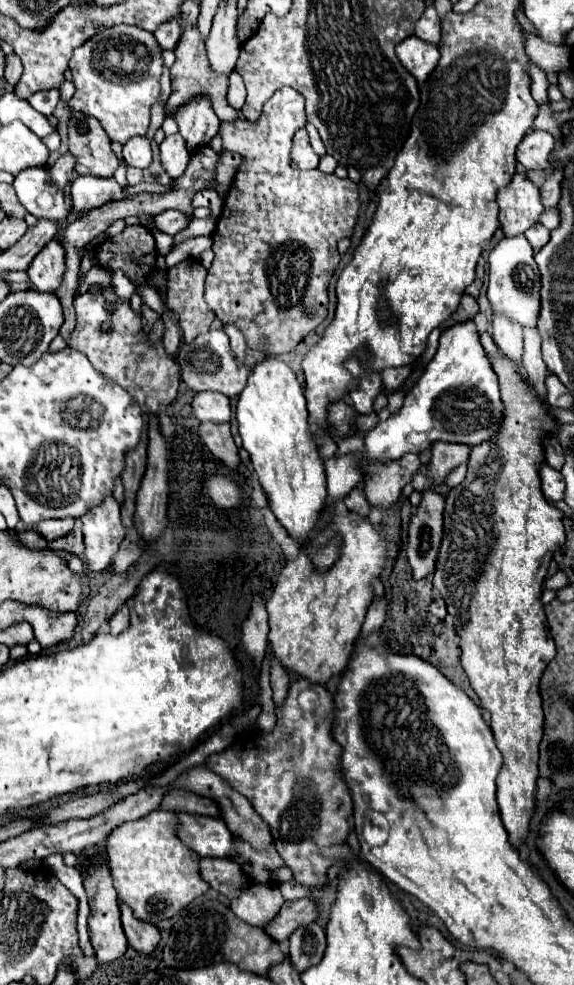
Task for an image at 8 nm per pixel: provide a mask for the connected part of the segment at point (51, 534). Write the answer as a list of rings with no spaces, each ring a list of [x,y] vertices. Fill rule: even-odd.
[[[67,518],[67,520],[43,520],[39,522],[37,528],[39,528],[39,534],[51,542],[61,538],[63,534],[69,534],[73,526],[75,526],[75,520]]]

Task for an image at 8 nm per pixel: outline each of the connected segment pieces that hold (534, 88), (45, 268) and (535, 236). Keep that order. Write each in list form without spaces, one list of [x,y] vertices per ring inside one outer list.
[[[531,64],[529,74],[531,74],[531,94],[533,94],[535,102],[537,102],[537,104],[549,102],[549,100],[547,100],[547,88],[549,88],[547,76],[545,76],[535,64]]]
[[[53,238],[35,256],[31,266],[27,268],[27,276],[39,292],[55,292],[59,288],[59,282],[63,282],[63,270],[63,246],[59,246],[59,240]]]
[[[535,224],[531,226],[531,230],[525,232],[525,238],[533,246],[533,250],[541,250],[549,242],[549,230],[543,224]]]

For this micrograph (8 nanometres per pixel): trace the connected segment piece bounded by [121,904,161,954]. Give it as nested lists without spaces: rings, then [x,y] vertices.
[[[121,904],[121,922],[125,936],[129,940],[129,946],[135,948],[139,954],[151,954],[161,940],[161,932],[153,924],[145,924],[141,920],[135,920],[129,906]]]

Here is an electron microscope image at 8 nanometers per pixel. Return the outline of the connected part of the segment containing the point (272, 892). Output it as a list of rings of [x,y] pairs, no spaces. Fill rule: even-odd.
[[[251,886],[239,898],[231,900],[231,910],[249,926],[265,928],[271,922],[271,918],[275,918],[283,902],[285,900],[277,886]]]

